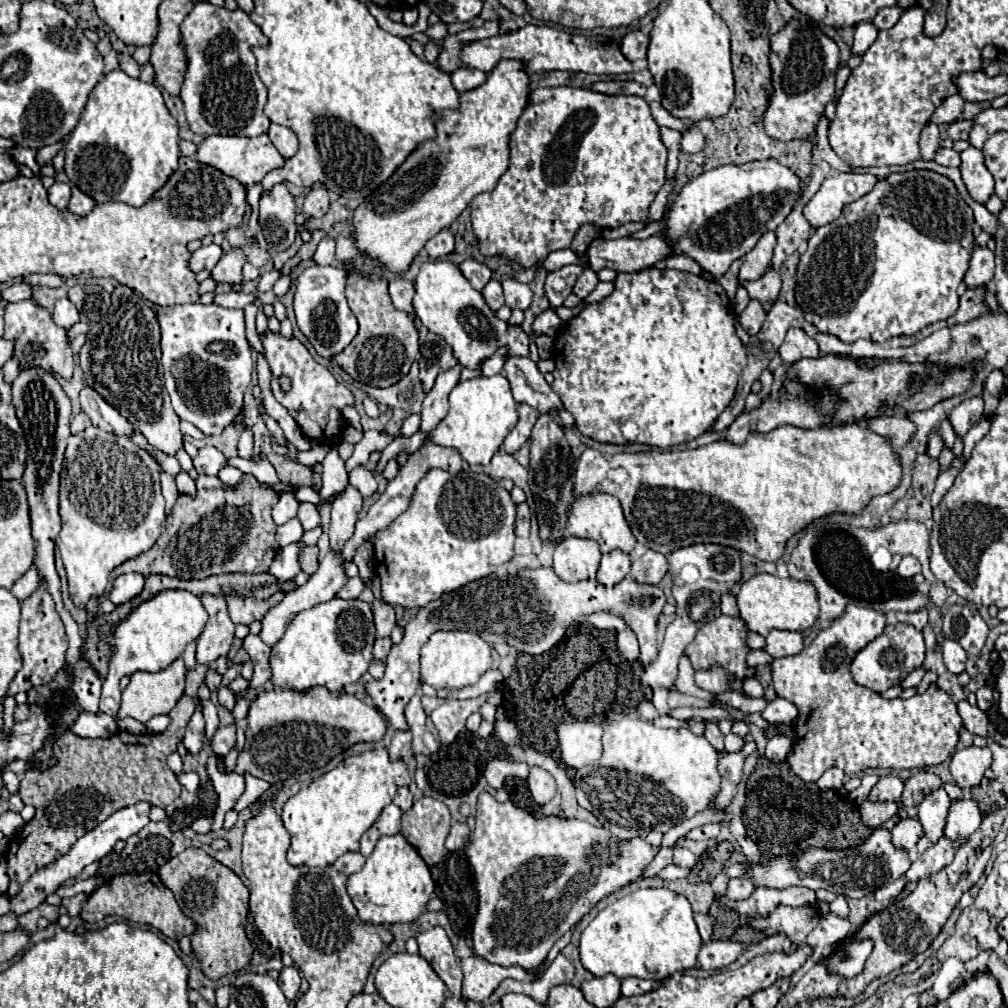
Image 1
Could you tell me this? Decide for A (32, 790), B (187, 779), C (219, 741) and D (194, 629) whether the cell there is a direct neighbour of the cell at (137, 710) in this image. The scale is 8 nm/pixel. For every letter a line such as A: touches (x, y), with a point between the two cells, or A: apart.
A: touches (176, 704)
B: apart
C: apart
D: touches (157, 671)

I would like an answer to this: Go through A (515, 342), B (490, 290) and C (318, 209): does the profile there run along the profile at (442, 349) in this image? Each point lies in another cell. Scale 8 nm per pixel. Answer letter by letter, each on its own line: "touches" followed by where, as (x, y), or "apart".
A: touches (444, 341)
B: apart
C: apart

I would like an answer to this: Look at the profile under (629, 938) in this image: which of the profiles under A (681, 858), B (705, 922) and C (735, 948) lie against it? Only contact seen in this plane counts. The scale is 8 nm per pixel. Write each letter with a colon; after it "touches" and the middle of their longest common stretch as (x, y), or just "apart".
A: apart
B: touches (697, 928)
C: touches (697, 955)

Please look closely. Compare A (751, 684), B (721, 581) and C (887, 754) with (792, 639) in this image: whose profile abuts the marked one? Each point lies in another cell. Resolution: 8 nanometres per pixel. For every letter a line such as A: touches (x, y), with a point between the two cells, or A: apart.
A: apart
B: apart
C: touches (790, 655)

